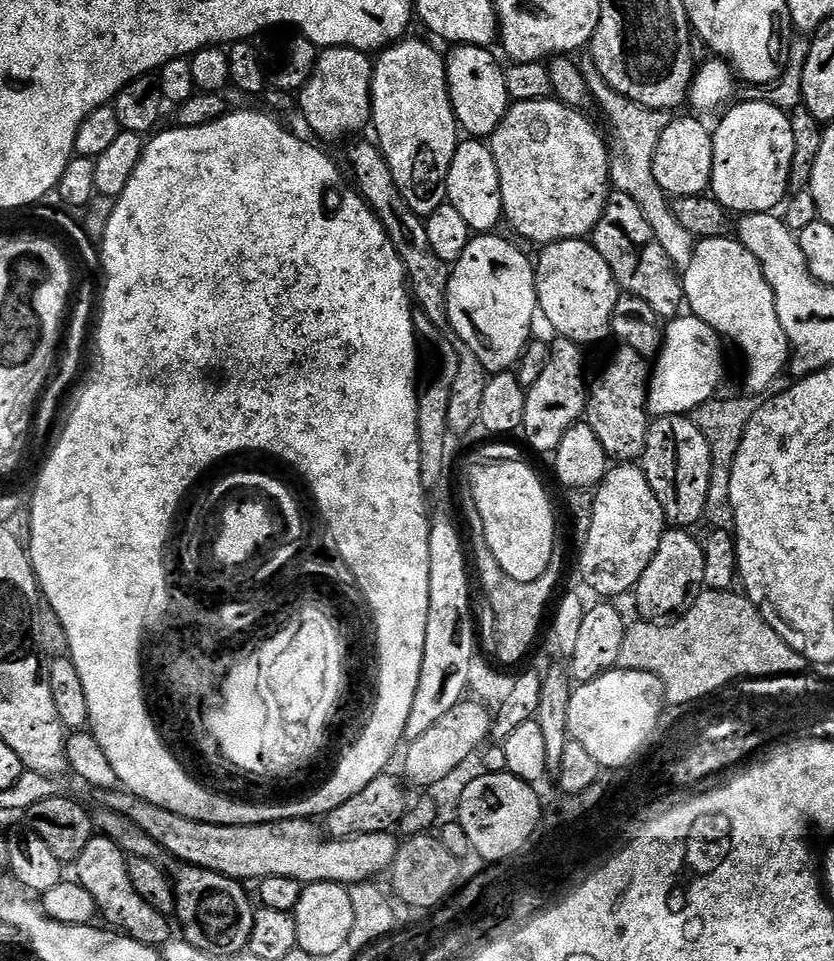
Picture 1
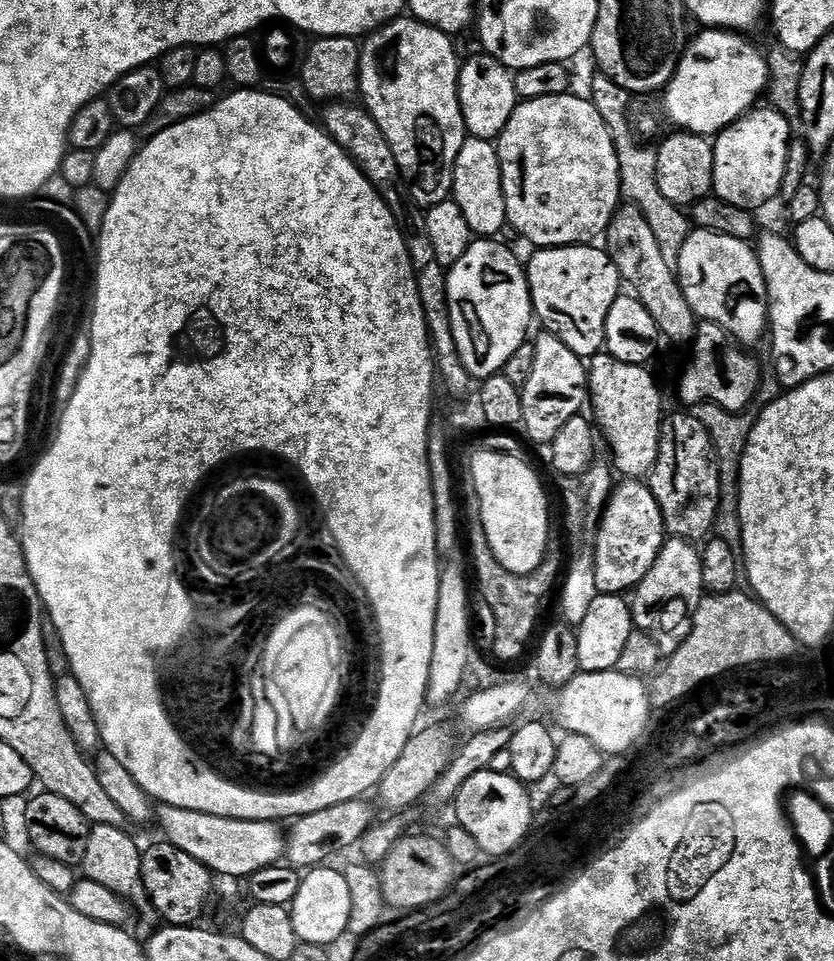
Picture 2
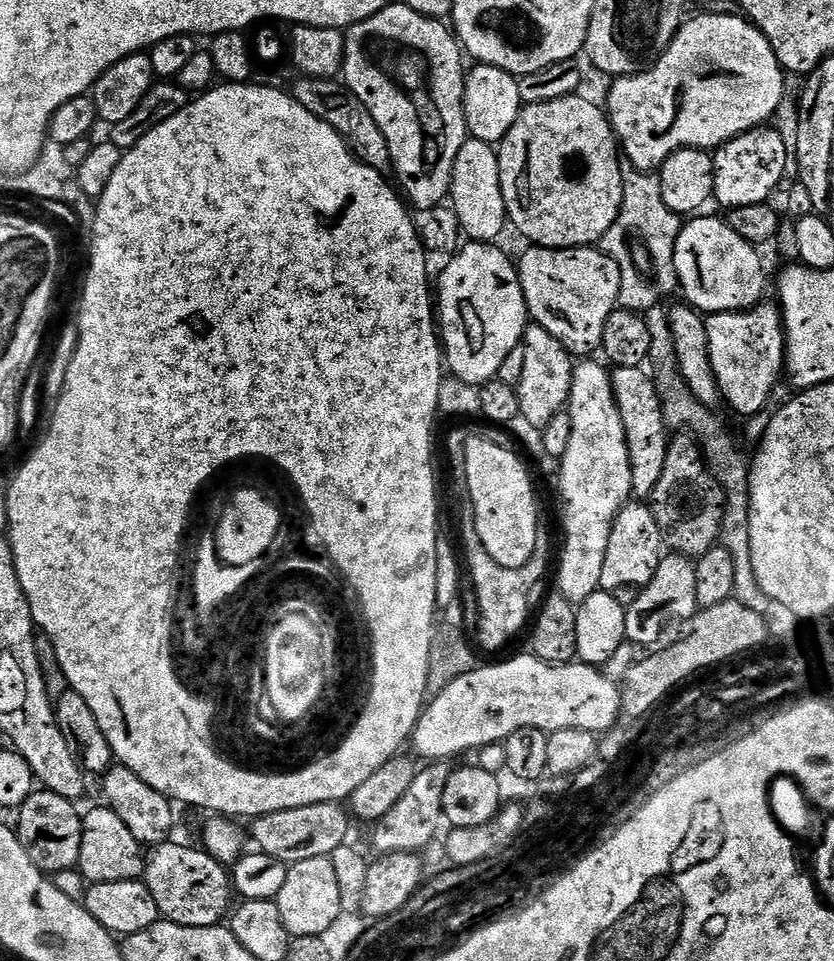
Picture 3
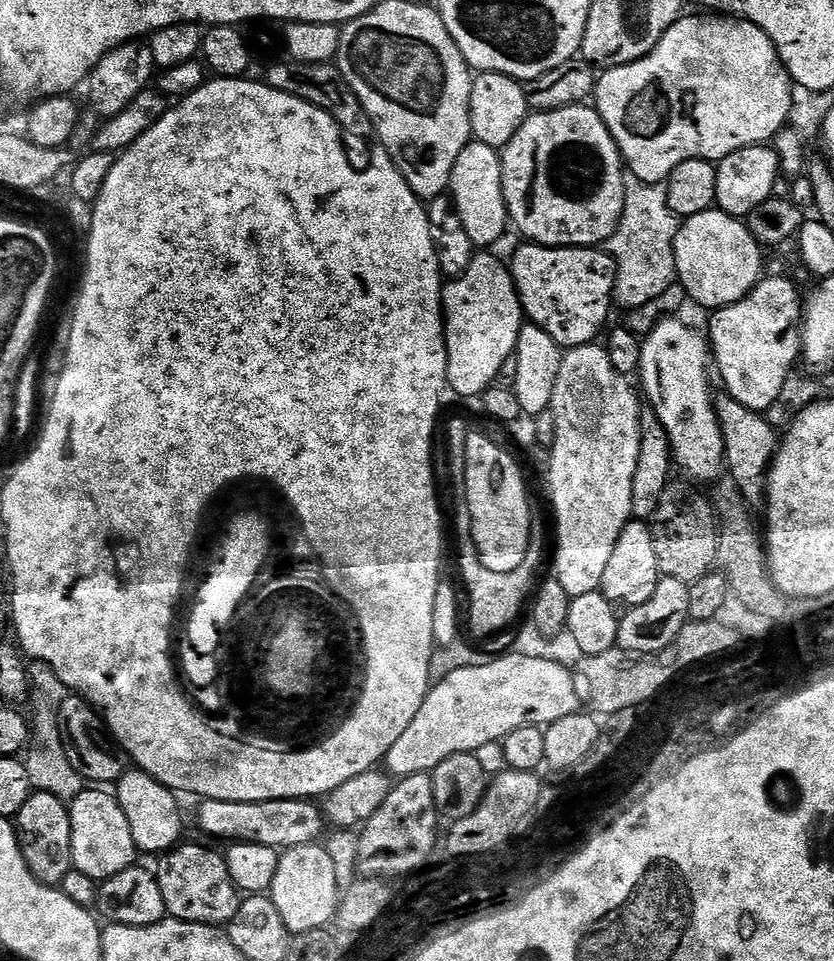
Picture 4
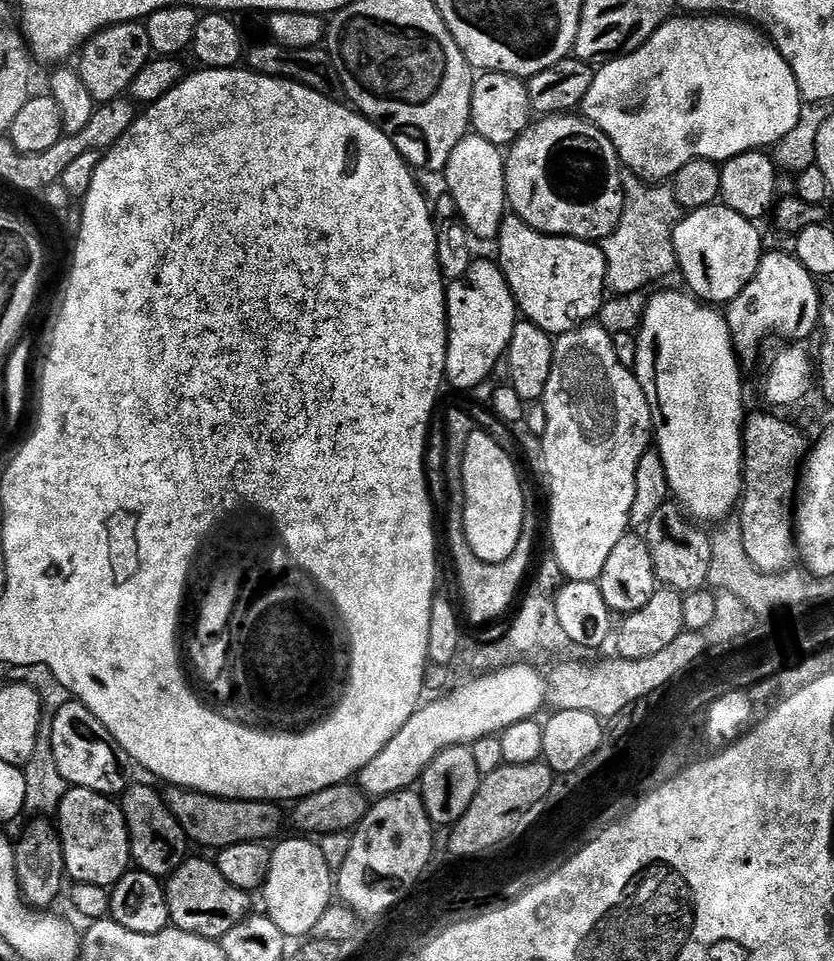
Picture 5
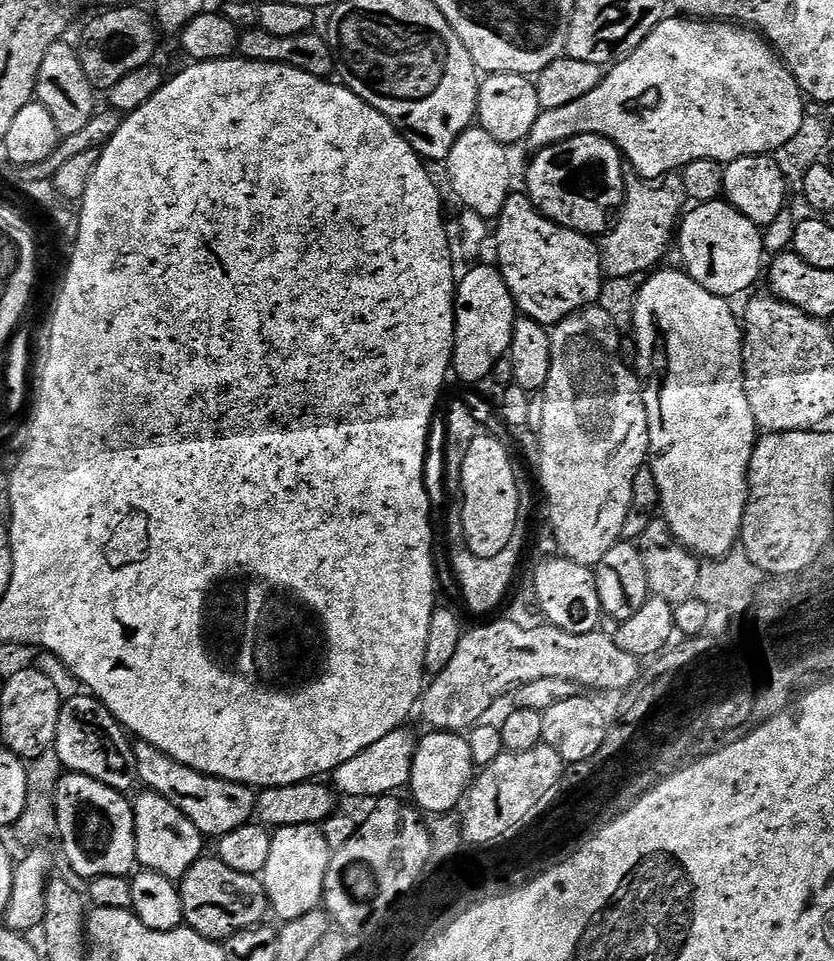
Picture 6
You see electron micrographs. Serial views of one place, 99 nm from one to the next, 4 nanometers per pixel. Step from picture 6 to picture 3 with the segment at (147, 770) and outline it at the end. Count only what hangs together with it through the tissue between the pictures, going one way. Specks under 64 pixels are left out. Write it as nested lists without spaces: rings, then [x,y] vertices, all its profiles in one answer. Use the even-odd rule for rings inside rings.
[[[339,803],[315,804],[314,806],[298,806],[298,810],[278,810],[278,814],[257,816],[251,821],[250,840],[259,851],[267,856],[278,858],[289,866],[298,862],[306,862],[310,858],[332,857],[334,850],[349,839],[348,820],[350,816],[344,812]]]

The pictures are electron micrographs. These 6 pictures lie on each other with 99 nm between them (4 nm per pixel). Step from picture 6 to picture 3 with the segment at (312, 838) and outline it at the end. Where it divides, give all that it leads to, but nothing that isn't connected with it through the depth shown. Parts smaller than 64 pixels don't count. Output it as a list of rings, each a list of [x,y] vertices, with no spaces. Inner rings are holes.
[[[323,856],[291,865],[286,878],[286,886],[282,886],[275,902],[282,914],[282,922],[286,922],[289,936],[293,938],[322,936],[323,932],[330,929],[335,920],[342,915],[342,909],[345,907],[338,894],[338,877],[334,874],[331,859]]]

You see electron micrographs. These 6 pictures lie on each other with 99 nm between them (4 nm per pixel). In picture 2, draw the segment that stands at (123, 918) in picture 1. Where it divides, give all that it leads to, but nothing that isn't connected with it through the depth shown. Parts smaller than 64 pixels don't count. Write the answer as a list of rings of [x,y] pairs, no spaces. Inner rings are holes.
[[[95,825],[88,833],[82,872],[87,879],[99,882],[109,890],[114,890],[123,900],[140,915],[141,937],[147,938],[157,931],[161,923],[159,914],[154,910],[150,898],[146,894],[146,886],[142,882],[142,848],[132,841],[131,831],[118,826]]]

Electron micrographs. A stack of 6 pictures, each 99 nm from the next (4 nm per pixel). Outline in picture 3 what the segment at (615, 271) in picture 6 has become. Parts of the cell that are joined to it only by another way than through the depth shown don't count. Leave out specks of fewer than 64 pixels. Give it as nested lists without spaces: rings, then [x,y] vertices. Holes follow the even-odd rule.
[[[624,158],[620,161],[622,170],[622,206],[616,219],[616,228],[619,231],[633,232],[640,236],[639,243],[648,252],[652,259],[651,271],[656,274],[656,288],[650,281],[646,280],[640,269],[636,267],[631,251],[620,240],[616,240],[610,247],[610,254],[618,262],[620,267],[620,289],[618,290],[619,307],[647,314],[651,308],[657,307],[661,303],[660,292],[676,292],[678,281],[674,270],[674,246],[678,242],[678,234],[682,227],[682,216],[670,210],[666,206],[665,199],[662,198],[662,186],[659,175],[651,172],[643,172]]]

